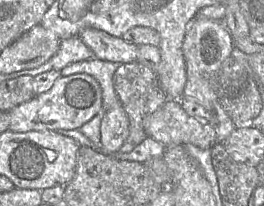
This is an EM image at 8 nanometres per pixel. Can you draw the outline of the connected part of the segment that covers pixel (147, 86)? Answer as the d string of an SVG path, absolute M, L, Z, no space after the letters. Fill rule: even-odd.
M137 61L118 65L113 75L113 87L129 120L129 135L119 152L129 153L147 137L143 128L145 117L158 110L168 98L160 86L156 72Z

